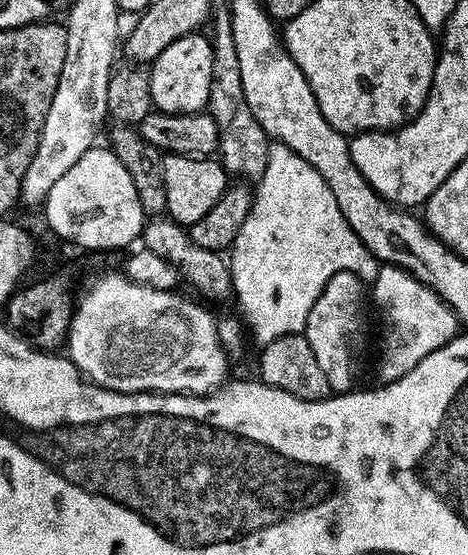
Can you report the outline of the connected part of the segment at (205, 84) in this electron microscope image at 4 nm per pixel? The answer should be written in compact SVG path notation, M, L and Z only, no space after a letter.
M192 34L167 46L148 69L153 107L158 112L199 112L209 103L213 46L208 35Z

